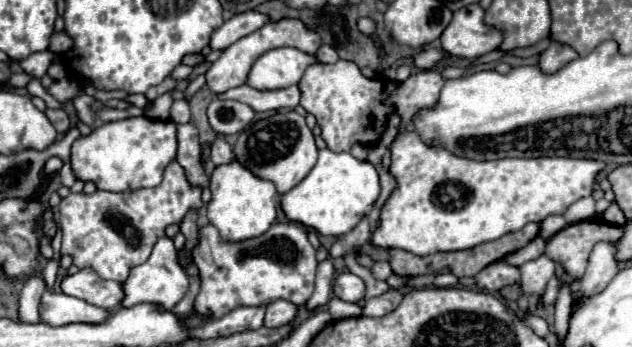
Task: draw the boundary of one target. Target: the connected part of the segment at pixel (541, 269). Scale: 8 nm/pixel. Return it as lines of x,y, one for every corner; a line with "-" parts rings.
540,256
538,260
526,262
524,266
520,266
520,290
522,290
522,294
542,296
552,274
554,274
554,262
548,256

